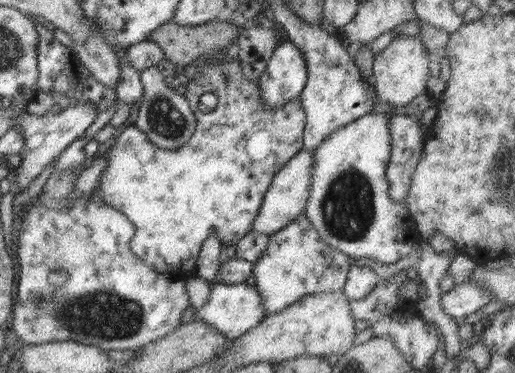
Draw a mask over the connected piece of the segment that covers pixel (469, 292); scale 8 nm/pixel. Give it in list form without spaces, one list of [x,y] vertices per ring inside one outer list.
[[[462,283],[441,294],[440,307],[448,317],[460,321],[488,305],[492,299],[491,291],[484,286]]]

